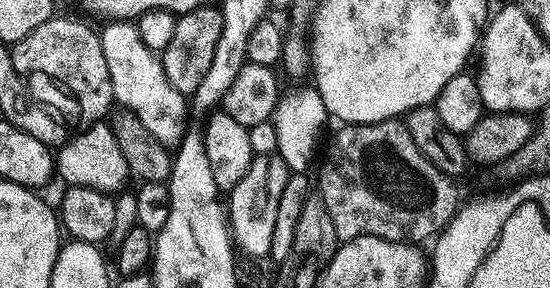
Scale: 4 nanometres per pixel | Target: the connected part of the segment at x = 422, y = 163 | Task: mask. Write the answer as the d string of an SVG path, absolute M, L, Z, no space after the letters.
M401 119L381 120L375 124L342 124L339 129L326 152L318 180L316 176L316 196L327 207L339 241L351 240L352 234L359 232L362 236L362 230L370 230L370 236L380 238L380 234L384 234L384 240L422 242L418 240L437 237L454 219L460 207L455 181L420 154L420 146L412 142L412 134L408 134Z

